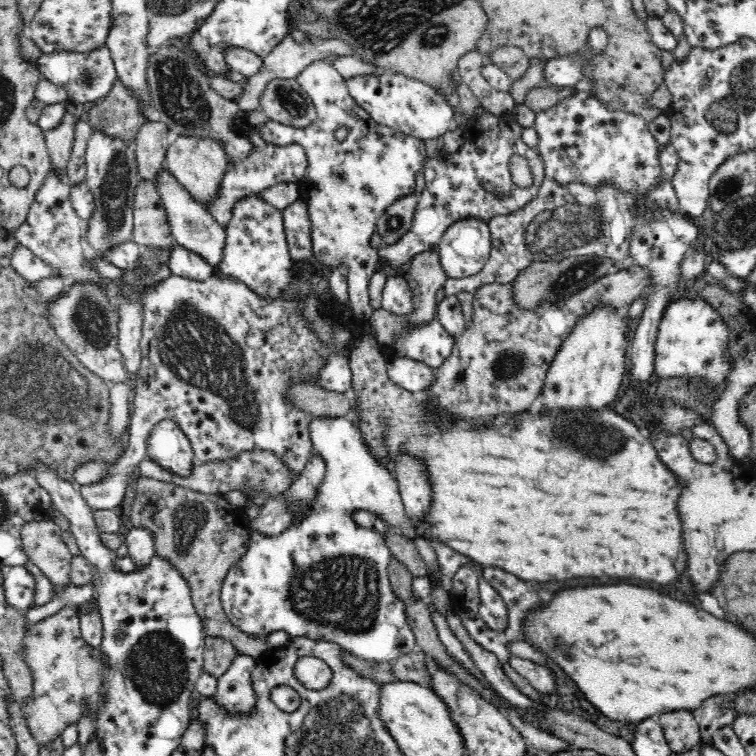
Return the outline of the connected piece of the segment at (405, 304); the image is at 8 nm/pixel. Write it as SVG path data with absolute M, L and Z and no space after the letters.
M403 273L388 277L383 288L381 308L395 315L406 315L414 310L414 306L407 275Z

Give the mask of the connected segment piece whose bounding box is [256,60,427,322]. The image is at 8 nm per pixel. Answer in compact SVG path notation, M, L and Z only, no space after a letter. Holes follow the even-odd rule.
M319 60L309 64L295 79L298 81L298 83L300 83L300 86L302 89L304 89L304 92L306 92L308 98L313 101L317 112L316 120L310 123L306 128L301 129L297 129L296 127L292 127L290 125L278 124L276 121L266 121L264 123L260 123L258 126L256 126L256 129L258 129L258 135L264 139L264 143L276 145L278 147L285 147L286 145L291 144L297 144L301 147L304 147L308 159L308 168L306 168L306 172L304 172L304 176L302 176L298 188L300 189L300 200L304 201L308 207L308 213L310 217L309 222L311 223L310 238L313 249L312 255L314 255L316 261L318 261L321 265L324 265L325 268L330 268L332 271L335 268L339 268L341 265L346 267L346 283L352 311L354 312L354 315L357 316L357 318L368 322L370 318L372 318L373 312L375 311L375 309L370 304L370 281L373 277L373 274L379 272L379 253L377 250L374 250L372 246L370 246L370 238L372 234L377 231L377 221L384 213L384 210L386 210L386 207L390 207L396 200L399 200L404 196L409 196L411 193L415 192L416 174L418 174L418 172L423 172L424 174L425 162L427 161L424 140L404 134L402 132L398 132L396 129L379 125L364 109L362 109L362 107L356 104L354 99L352 99L352 96L350 96L350 93L348 92L348 87L346 87L346 83L344 83L345 78L336 69L334 69L330 63L328 63L328 60ZM340 126L348 126L349 128L349 134L345 141L342 142L339 142L334 137L336 128L340 128Z

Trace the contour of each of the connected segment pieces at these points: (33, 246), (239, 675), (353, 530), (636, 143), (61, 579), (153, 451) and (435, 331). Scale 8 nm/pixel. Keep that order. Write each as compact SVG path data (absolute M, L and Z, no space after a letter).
M54 171L44 181L44 186L38 190L36 200L30 208L27 222L22 224L12 235L13 240L18 244L26 246L37 258L40 258L52 269L52 275L66 276L72 279L72 285L85 285L92 283L102 287L102 291L110 290L110 284L104 281L103 276L94 268L93 263L84 256L82 249L82 234L87 228L87 220L79 218L71 204L71 187L65 184L65 180L60 179L60 175Z
M238 655L233 661L227 672L224 672L222 676L218 678L218 687L215 696L208 698L213 698L219 706L219 710L223 710L223 713L228 713L228 715L251 715L256 710L256 704L258 704L258 698L255 697L254 685L252 685L252 672L258 666L258 658L246 655Z
M314 417L309 428L326 468L322 482L316 486L316 496L306 506L286 500L286 509L294 520L282 534L259 541L252 533L248 550L232 565L224 579L221 603L227 617L242 632L252 636L265 639L274 630L285 630L292 637L336 643L348 653L367 661L391 662L418 648L415 634L390 585L387 568L393 554L385 537L375 530L358 526L353 514L356 511L374 513L411 541L419 536L416 526L405 514L394 472L372 456L358 426L346 417Z
M576 90L570 97L536 114L533 127L539 136L538 148L544 161L545 176L555 180L558 185L578 182L588 187L598 187L610 183L616 189L624 190L624 194L636 194L661 184L658 141L648 131L646 121L632 113L610 111L590 92Z
M42 518L21 526L24 552L52 583L52 589L69 587L72 554L60 537L61 528L52 520Z
M164 418L153 426L147 440L147 453L153 462L174 474L184 476L193 470L191 442L171 418Z
M436 319L424 328L416 328L412 332L408 330L405 337L398 339L388 350L382 351L384 356L405 356L436 369L451 355L455 339Z

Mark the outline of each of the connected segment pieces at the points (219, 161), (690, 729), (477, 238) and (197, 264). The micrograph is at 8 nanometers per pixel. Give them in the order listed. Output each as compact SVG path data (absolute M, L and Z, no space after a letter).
M179 136L174 144L170 145L165 156L167 169L176 177L176 181L182 184L193 200L211 211L214 202L220 194L221 180L228 168L228 160L224 147L214 139L202 139L202 137Z
M666 712L658 716L657 721L672 753L687 753L701 744L699 726L693 712Z
M460 220L452 224L439 242L439 260L448 279L477 275L491 254L491 233L484 222Z
M176 244L176 248L172 250L169 256L168 269L174 276L195 281L205 281L215 272L204 258L178 244Z

